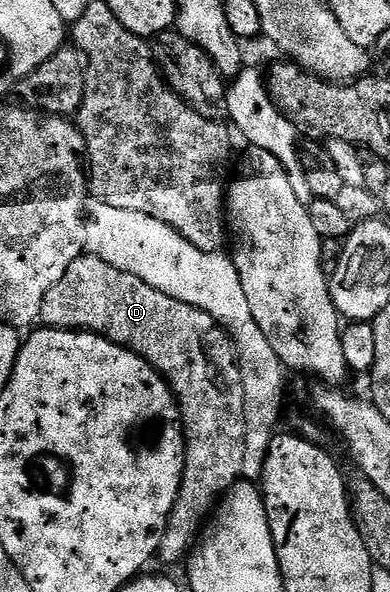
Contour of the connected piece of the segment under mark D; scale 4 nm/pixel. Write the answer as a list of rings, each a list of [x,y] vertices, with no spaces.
[[[83,254],[78,260],[71,262],[71,266],[67,266],[67,274],[63,274],[63,278],[59,278],[59,282],[55,282],[55,286],[51,286],[51,290],[47,290],[47,298],[43,298],[43,306],[41,307],[40,323],[46,328],[68,328],[71,332],[94,332],[97,336],[107,338],[111,342],[142,356],[169,384],[169,389],[172,390],[173,396],[177,400],[177,407],[181,410],[181,425],[185,427],[185,469],[177,501],[171,510],[167,526],[163,530],[163,538],[159,542],[157,556],[165,564],[177,564],[180,560],[182,563],[196,545],[219,501],[232,484],[236,484],[238,480],[242,479],[243,450],[245,449],[245,391],[243,390],[241,362],[237,360],[237,346],[232,336],[222,324],[215,322],[215,318],[211,318],[211,314],[207,314],[195,306],[187,306],[187,302],[179,302],[175,298],[155,290],[155,286],[147,286],[147,282],[143,282],[143,278],[135,278],[135,274],[119,270],[115,266],[103,262],[103,258],[88,254]]]

